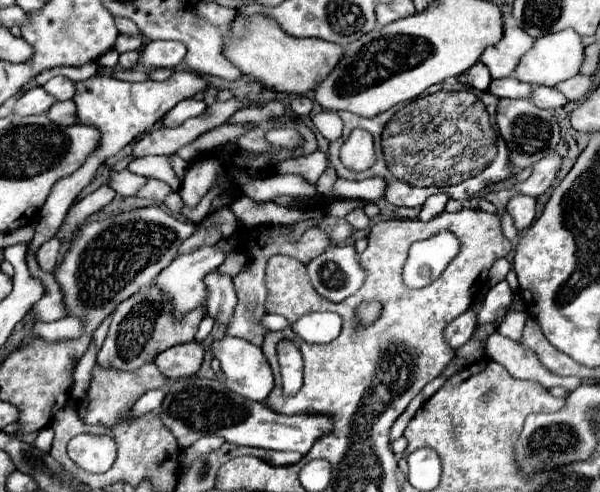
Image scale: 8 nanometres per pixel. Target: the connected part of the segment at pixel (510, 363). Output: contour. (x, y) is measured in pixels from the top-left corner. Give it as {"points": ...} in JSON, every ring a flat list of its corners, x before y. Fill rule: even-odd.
{"points":[[499,331,485,339,485,353,493,361,501,363,513,377,533,379,543,387,559,385,571,393,583,383,579,377,553,375,549,369,541,367,541,361,537,361,537,355,533,355,533,351,529,351,527,347,519,347,517,341,503,337]]}

